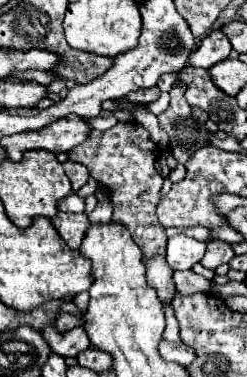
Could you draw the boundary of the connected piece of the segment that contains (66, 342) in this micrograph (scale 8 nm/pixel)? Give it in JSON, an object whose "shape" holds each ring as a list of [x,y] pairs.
{"shape":[[[79,325],[67,333],[57,333],[55,327],[47,327],[47,331],[41,331],[51,349],[63,357],[77,357],[81,351],[89,349],[91,341],[85,333],[85,327]]]}

